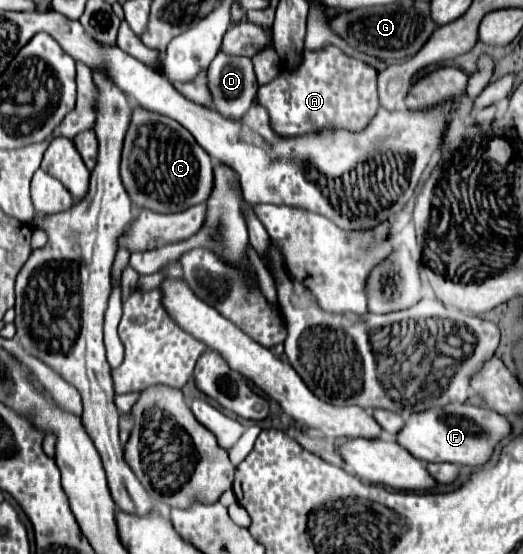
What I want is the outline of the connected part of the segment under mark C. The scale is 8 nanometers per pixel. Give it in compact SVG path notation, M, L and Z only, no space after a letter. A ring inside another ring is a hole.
M133 107L121 157L121 181L139 209L185 211L193 203L205 203L209 191L213 191L213 163L193 135L177 121Z

